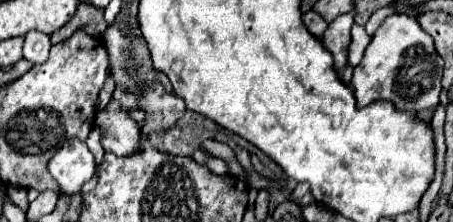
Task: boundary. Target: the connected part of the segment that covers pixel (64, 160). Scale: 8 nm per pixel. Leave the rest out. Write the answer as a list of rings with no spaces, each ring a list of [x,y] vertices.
[[[67,141],[67,145],[63,145],[59,149],[59,153],[55,153],[55,157],[49,161],[49,173],[59,183],[59,187],[61,187],[63,193],[67,193],[67,195],[79,195],[81,193],[81,187],[95,173],[93,153],[89,151],[89,147],[83,141]]]

